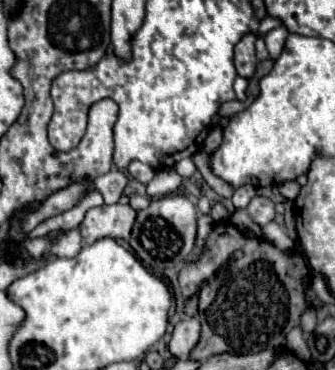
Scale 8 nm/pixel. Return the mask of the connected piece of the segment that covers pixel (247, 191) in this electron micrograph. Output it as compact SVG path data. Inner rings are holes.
M241 185L241 187L237 187L235 189L235 195L233 195L233 205L237 207L237 209L245 209L247 207L247 203L249 203L249 199L251 197L255 197L255 187L253 185Z

